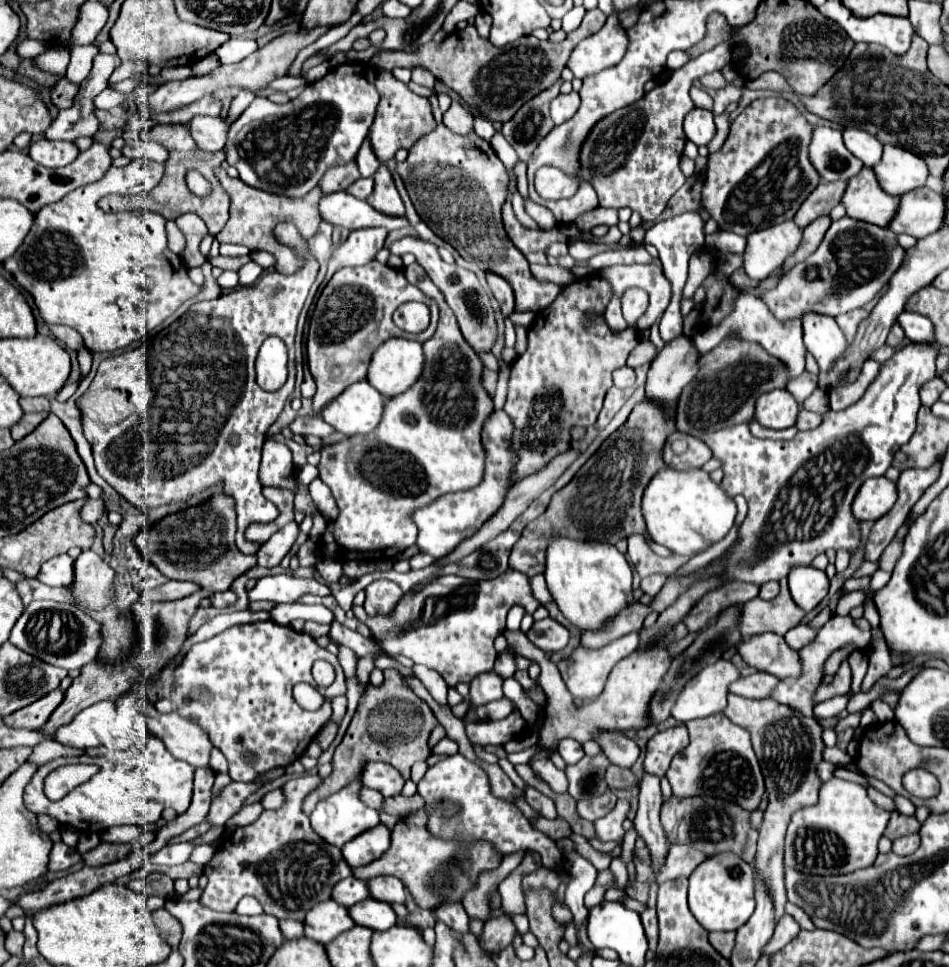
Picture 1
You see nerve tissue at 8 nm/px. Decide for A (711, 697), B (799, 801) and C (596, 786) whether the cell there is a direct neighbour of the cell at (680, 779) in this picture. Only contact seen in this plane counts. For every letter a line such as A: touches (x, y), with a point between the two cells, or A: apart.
A: touches (703, 717)
B: touches (751, 746)
C: apart

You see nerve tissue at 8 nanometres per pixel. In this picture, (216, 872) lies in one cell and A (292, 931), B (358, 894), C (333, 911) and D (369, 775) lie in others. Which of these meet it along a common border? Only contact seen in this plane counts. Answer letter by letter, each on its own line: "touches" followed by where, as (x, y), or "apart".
A: touches (292, 919)
B: touches (336, 882)
C: touches (313, 905)
D: apart

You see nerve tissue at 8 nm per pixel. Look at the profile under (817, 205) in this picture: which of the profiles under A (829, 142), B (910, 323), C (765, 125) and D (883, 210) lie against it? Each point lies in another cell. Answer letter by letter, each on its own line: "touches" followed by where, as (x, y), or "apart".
A: touches (835, 180)
B: apart
C: touches (805, 199)
D: touches (843, 192)

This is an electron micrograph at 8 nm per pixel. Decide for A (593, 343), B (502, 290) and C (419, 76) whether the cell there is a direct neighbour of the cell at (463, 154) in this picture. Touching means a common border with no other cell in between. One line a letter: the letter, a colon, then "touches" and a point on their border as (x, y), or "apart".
A: touches (550, 302)
B: touches (507, 282)
C: apart

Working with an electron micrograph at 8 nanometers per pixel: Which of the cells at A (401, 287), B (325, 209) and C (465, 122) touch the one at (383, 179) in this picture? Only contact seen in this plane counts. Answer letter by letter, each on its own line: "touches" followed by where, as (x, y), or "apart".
A: apart
B: touches (382, 212)
C: apart

